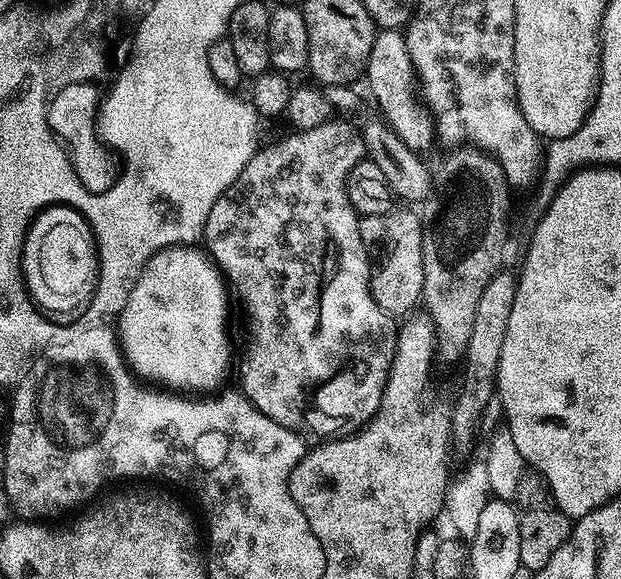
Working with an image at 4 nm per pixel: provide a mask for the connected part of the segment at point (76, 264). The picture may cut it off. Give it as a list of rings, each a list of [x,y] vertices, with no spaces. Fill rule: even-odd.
[[[44,208],[42,214],[36,214],[32,220],[30,232],[33,237],[36,235],[36,240],[25,238],[21,247],[20,273],[32,303],[42,306],[42,309],[58,310],[56,316],[60,318],[60,332],[66,334],[68,340],[88,328],[88,314],[96,304],[104,274],[100,264],[100,240],[92,238],[90,224],[86,220],[89,216],[82,208],[78,212],[70,208]]]

